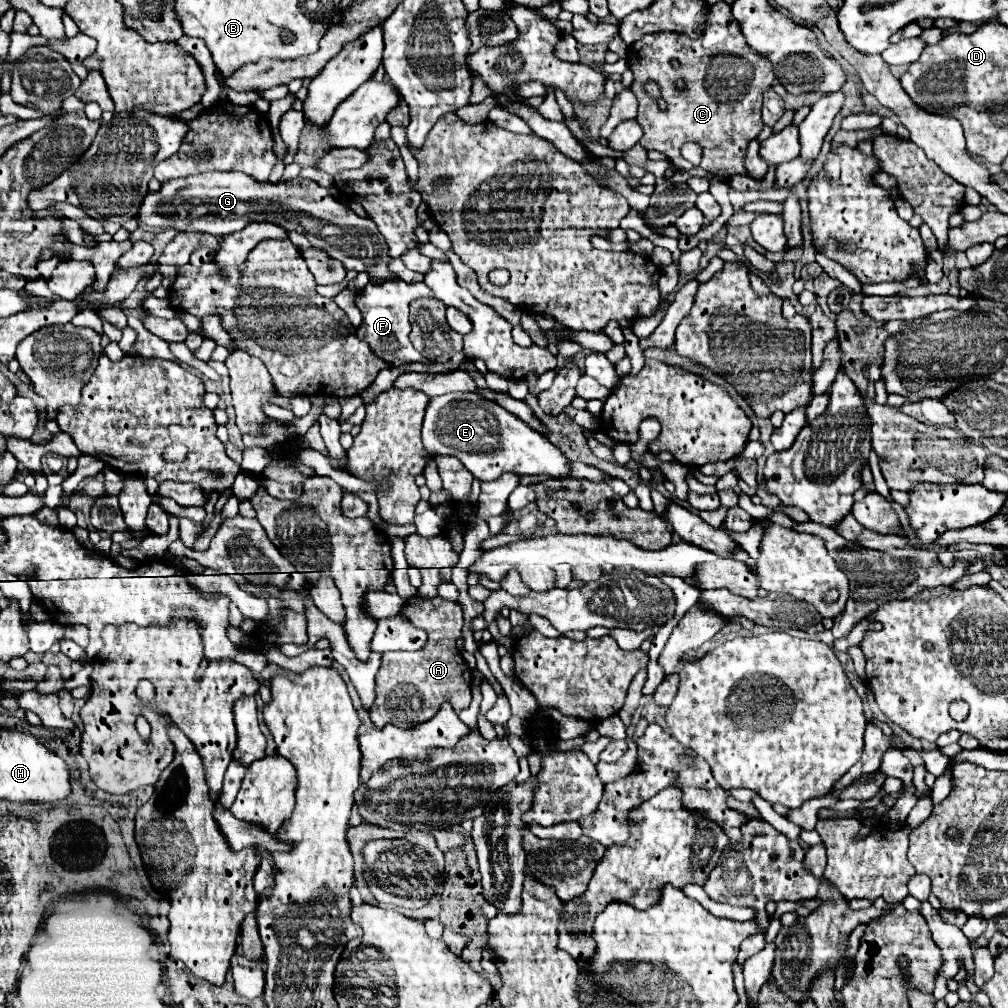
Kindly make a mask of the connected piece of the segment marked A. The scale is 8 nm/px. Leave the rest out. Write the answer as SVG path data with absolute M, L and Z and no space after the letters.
M416 596L402 606L400 616L426 630L428 646L418 652L382 656L382 666L376 674L376 702L370 708L370 720L378 728L382 728L384 724L408 726L412 722L424 722L440 710L440 704L444 700L448 700L456 708L456 712L468 708L472 700L472 670L456 648L456 640L464 624L462 606L458 602L448 602L440 596Z

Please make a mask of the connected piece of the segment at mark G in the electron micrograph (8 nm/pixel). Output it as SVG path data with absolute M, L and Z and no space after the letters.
M206 172L206 174L194 174L194 176L186 176L186 178L178 178L178 180L170 180L166 184L162 184L162 188L158 192L148 192L146 198L140 204L138 216L136 216L142 224L152 226L152 228L174 228L180 232L192 232L192 230L200 230L200 232L208 232L212 236L226 236L232 234L240 228L244 228L250 222L274 222L280 224L286 230L294 230L298 234L304 234L310 244L316 250L326 252L330 258L336 258L344 264L344 268L348 270L356 270L356 272L368 272L370 278L386 278L392 280L394 276L388 272L388 244L386 240L380 236L376 224L372 224L370 218L360 218L356 216L348 204L338 202L328 188L318 186L314 180L290 180L290 182L278 182L278 184L270 184L270 182L258 182L252 176L244 174L244 172Z

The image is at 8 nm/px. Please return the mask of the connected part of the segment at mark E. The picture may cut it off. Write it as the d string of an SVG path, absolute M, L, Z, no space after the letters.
M450 392L430 400L424 416L422 442L430 456L456 456L478 480L496 480L502 472L516 472L520 476L544 474L552 478L568 478L572 472L566 454L546 436L496 402L470 392Z

